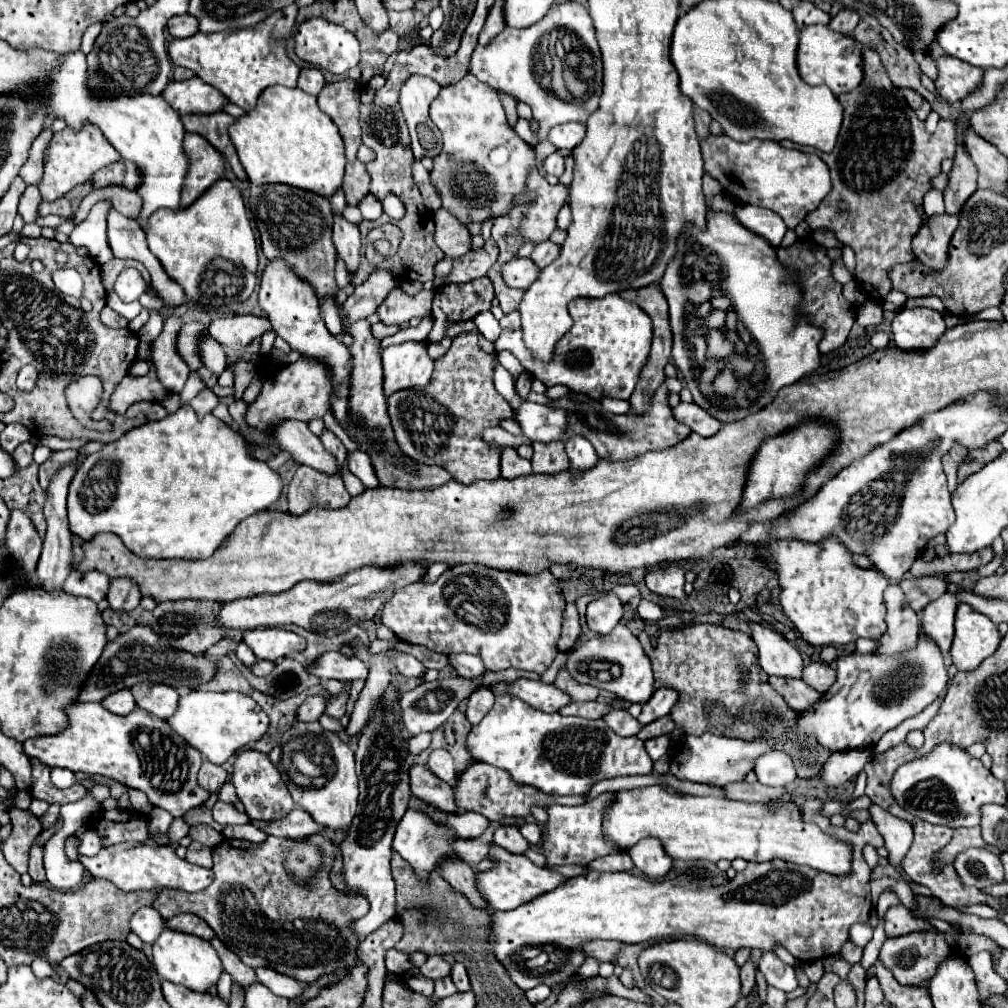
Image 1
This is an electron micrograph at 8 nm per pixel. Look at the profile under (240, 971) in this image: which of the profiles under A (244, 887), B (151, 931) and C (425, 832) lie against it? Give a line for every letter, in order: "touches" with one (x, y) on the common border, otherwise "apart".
A: touches (232, 951)
B: apart
C: apart

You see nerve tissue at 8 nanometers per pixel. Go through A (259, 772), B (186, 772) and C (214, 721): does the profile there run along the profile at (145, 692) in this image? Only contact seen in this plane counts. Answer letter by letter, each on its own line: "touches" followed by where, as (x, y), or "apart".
A: apart
B: touches (151, 713)
C: touches (176, 706)

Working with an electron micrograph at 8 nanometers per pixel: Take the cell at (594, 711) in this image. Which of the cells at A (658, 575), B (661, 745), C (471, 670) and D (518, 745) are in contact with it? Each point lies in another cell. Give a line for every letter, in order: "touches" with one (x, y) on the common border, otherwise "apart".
A: apart
B: apart
C: apart
D: touches (579, 716)

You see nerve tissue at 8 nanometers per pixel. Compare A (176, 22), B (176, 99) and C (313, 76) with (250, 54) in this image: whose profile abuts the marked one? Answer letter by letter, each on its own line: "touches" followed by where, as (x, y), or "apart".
A: touches (185, 36)
B: touches (212, 86)
C: touches (298, 77)

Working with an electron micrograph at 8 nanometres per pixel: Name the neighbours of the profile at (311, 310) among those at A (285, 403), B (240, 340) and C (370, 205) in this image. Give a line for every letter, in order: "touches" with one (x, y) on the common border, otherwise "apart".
A: touches (325, 367)
B: touches (267, 319)
C: apart

